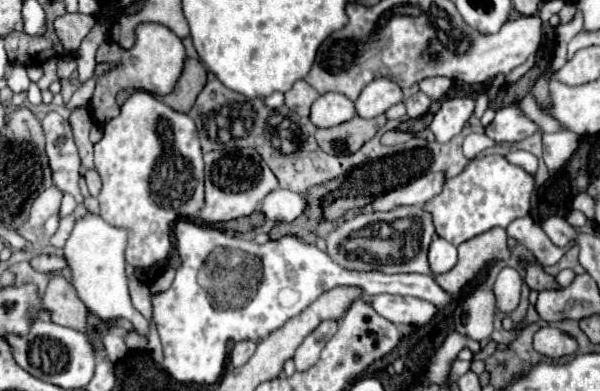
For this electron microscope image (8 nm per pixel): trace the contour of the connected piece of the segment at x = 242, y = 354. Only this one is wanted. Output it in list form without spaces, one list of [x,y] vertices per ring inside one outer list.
[[[239,341],[231,351],[231,363],[235,367],[247,363],[247,359],[255,353],[255,347],[257,347],[257,341]]]

